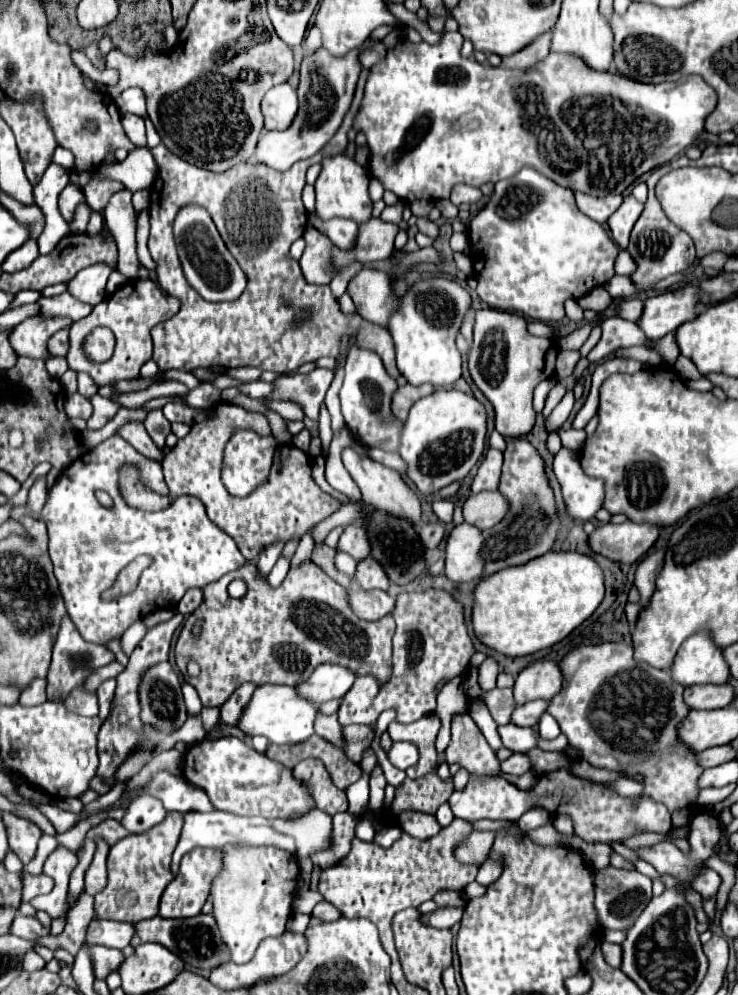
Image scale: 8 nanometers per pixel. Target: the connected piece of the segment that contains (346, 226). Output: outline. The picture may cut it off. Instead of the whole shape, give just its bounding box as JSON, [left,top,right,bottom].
[313,215,359,251]

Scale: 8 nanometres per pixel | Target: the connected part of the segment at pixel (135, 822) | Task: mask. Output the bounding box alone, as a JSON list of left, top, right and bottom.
[123,795,167,833]

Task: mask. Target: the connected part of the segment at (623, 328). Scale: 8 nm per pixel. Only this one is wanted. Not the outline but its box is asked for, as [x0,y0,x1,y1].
[587,317,645,363]

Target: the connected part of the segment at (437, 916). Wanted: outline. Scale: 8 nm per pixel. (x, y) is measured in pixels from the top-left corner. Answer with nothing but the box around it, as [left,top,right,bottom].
[421,907,463,929]

